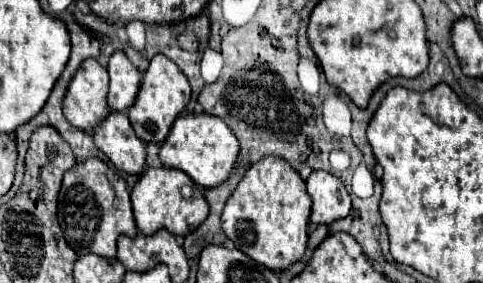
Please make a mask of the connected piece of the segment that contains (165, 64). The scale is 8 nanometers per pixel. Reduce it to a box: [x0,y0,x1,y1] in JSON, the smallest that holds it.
[128,55,190,143]

